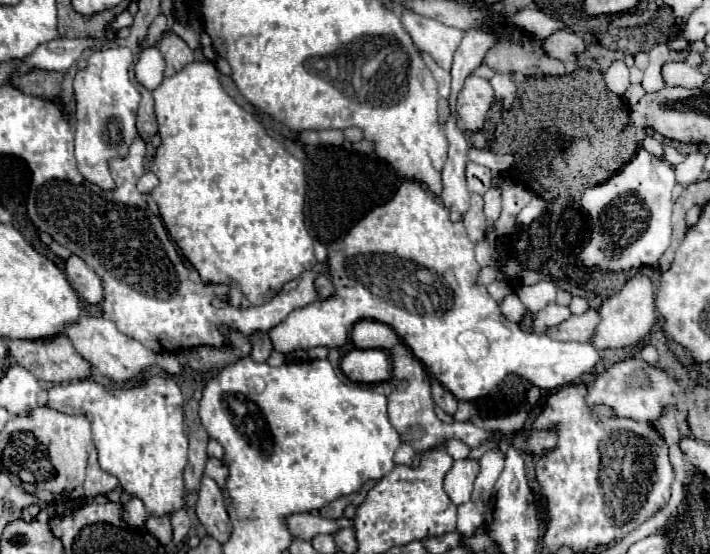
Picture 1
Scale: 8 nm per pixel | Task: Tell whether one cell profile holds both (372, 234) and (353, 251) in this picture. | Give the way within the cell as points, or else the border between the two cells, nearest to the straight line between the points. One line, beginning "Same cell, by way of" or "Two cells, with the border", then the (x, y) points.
Same cell, by way of (361, 237)

